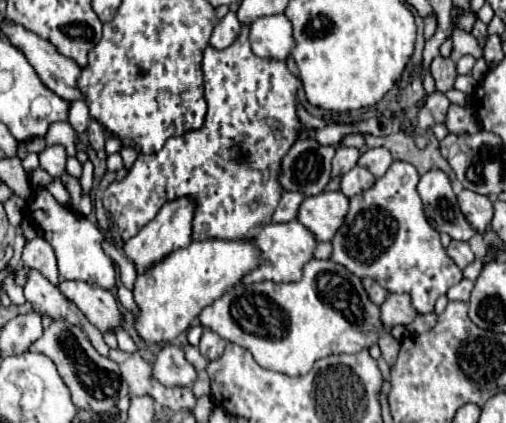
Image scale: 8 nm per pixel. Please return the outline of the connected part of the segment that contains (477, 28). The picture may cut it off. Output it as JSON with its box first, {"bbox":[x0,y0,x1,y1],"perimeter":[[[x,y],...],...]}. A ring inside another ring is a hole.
{"bbox":[471,19,487,47],"perimeter":[[[475,19],[475,25],[471,29],[471,35],[479,41],[479,47],[485,47],[485,41],[487,41],[487,25],[481,23],[479,19]]]}

